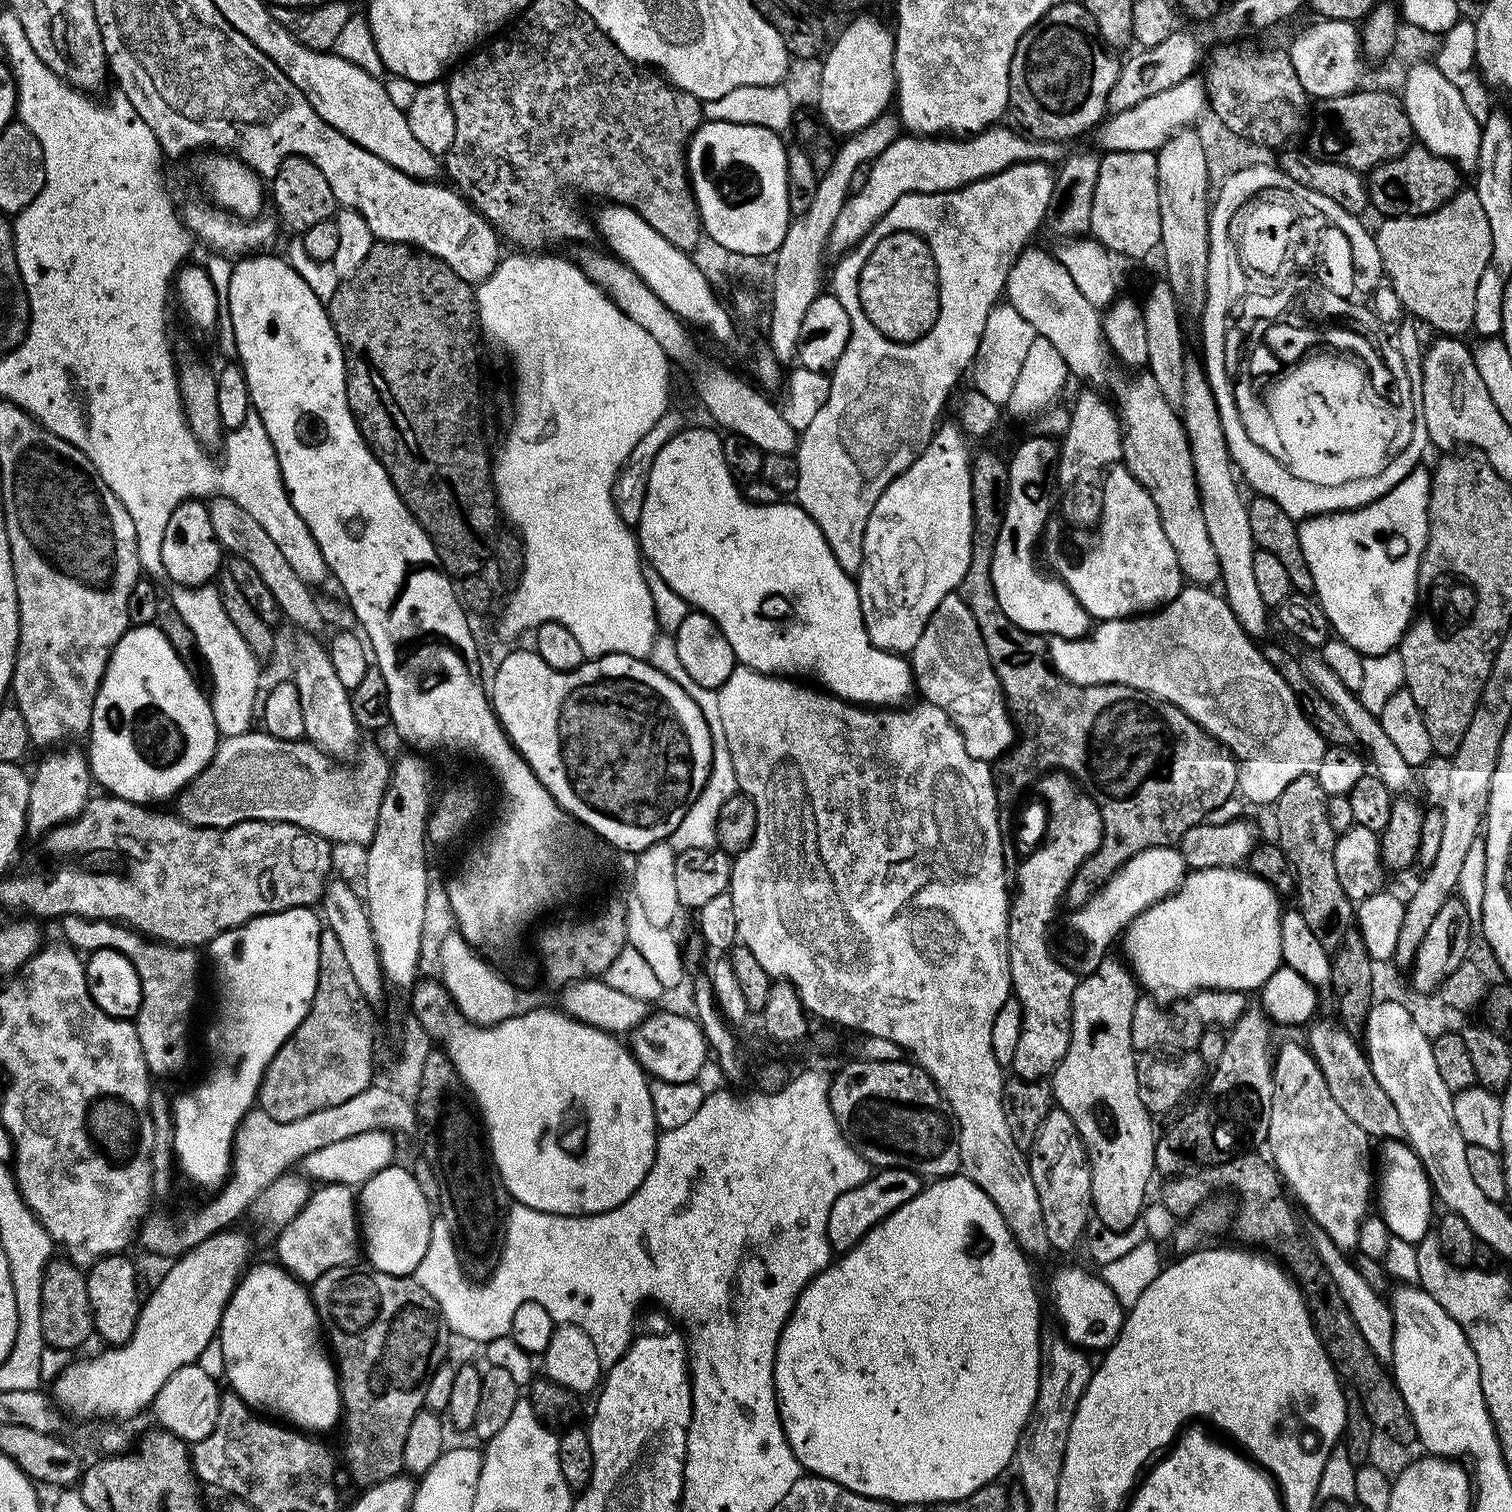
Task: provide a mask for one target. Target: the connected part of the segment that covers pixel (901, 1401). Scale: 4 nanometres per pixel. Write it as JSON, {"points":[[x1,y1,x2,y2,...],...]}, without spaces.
{"points":[[953,1174,929,1184,932,1184,929,1188,928,1185,921,1187,920,1193,910,1202,906,1202,906,1206,894,1210,894,1214,890,1214,882,1223,875,1224,850,1251,843,1253,839,1259,821,1270,805,1286,800,1297,796,1299,796,1305,786,1322,786,1326,780,1332,780,1341,776,1347,776,1361,774,1362,774,1382,776,1383,776,1398,780,1406,780,1421,784,1424,784,1433,800,1462,801,1469,814,1476,830,1478,858,1494,885,1501,893,1506,899,1506,899,1504,929,1504,929,1506,935,1506,950,1500,965,1500,967,1496,974,1494,974,1490,993,1483,999,1477,996,1475,1007,1464,1009,1467,1013,1463,1016,1446,1020,1443,1020,1435,1024,1433,1024,1427,1032,1419,1032,1407,1036,1404,1038,1382,1040,1381,1040,1342,1042,1339,1042,1331,1040,1332,1040,1296,1036,1293,1036,1276,1032,1273,1033,1261,1020,1249,1018,1242,1013,1238,1011,1230,1006,1226,1006,1222,998,1210,998,1206,994,1206,992,1199,967,1176]]}

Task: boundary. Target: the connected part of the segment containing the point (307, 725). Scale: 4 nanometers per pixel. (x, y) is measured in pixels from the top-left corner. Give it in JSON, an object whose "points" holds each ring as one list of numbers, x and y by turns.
{"points":[[299,631,297,635,294,683,299,692,299,701,302,702,304,736,333,758,344,758,340,756,348,755,351,757,358,748,358,729,350,689,342,686,342,681,334,671,332,653,325,645,322,646,320,638,311,632]]}

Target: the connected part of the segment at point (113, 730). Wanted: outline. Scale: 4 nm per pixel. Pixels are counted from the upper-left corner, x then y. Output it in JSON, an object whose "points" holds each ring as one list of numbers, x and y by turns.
{"points":[[151,624,129,627,112,648,106,674,94,702,86,755,92,779,105,793,151,805,152,800,175,797,214,758,218,733,209,697,196,685,193,669,174,650,168,636]]}

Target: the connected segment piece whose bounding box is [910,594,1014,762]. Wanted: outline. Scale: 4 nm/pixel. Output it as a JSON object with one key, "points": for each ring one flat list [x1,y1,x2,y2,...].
{"points":[[953,594,938,602,938,610,934,610,930,622,926,622,926,630,922,630,922,638,918,638,918,646,914,646,910,653,910,663,915,687,924,695,921,697,927,703,946,710,948,717,956,723,956,729,964,736,966,751,970,755,985,762,995,762,1012,747,1014,721,1009,713,1008,703,1004,700,1004,691,994,674,990,654,986,654,986,642,982,642,978,622,974,622,970,606,966,606,960,595]]}

